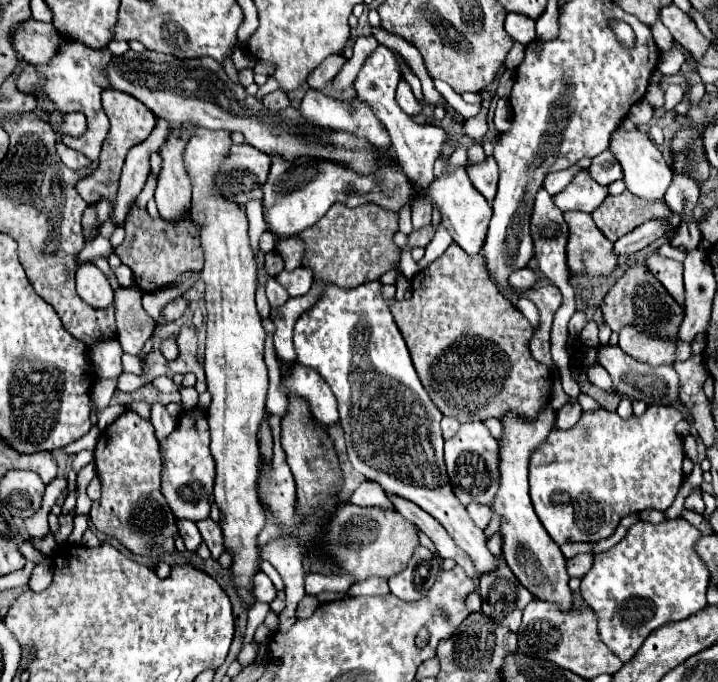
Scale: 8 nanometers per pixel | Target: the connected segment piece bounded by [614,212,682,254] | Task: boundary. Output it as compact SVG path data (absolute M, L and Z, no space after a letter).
M672 212L670 218L664 218L664 220L648 220L644 224L640 224L638 228L634 228L630 234L618 238L614 242L614 248L616 248L616 254L624 254L624 252L638 252L646 246L650 246L652 242L656 242L658 238L662 238L668 228L678 228L682 222L682 218L678 216L678 212Z

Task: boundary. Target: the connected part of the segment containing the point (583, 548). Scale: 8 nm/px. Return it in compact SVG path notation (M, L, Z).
M562 544L560 546L562 554L566 560L570 560L574 554L580 554L580 552L590 552L590 544Z

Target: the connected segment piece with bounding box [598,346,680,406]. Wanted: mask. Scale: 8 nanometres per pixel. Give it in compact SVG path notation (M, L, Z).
M600 346L598 350L598 362L610 372L614 380L616 392L644 400L646 404L658 404L658 406L676 406L680 402L678 398L678 374L674 366L650 366L634 360L632 356L624 354L618 346Z

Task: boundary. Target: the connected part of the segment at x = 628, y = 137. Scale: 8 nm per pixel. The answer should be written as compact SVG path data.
M618 128L610 138L610 150L614 150L614 156L622 164L624 184L634 196L650 200L650 202L664 202L664 194L672 180L672 170L666 164L658 146L652 144L644 132L640 132L640 130L626 132L624 128Z

